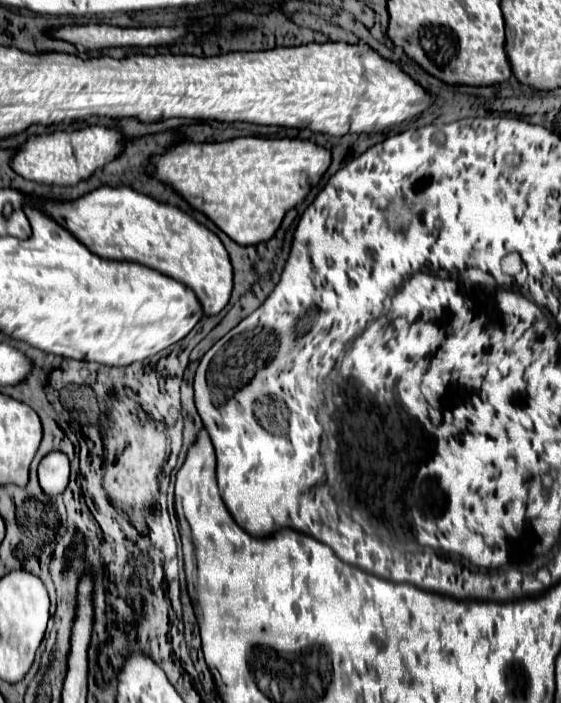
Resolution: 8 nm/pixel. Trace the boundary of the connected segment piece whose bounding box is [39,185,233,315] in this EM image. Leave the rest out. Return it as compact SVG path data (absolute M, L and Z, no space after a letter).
M103 185L75 201L43 201L39 209L67 227L67 231L99 257L143 263L181 281L195 291L205 315L217 315L229 301L233 267L223 243L205 225L175 205L159 203L131 187Z

